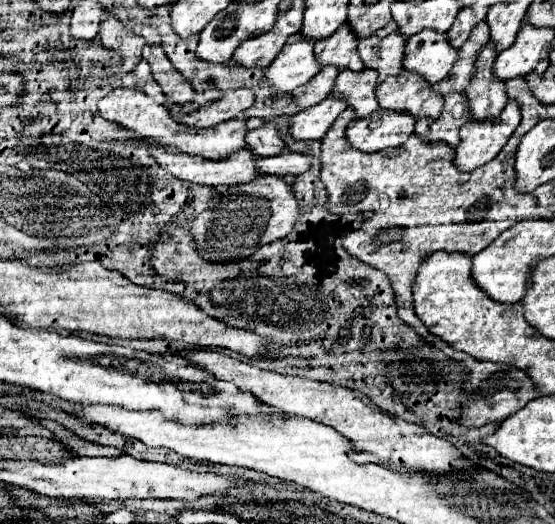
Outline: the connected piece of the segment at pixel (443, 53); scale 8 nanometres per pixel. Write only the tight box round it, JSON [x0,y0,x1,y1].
[405,28,459,84]

